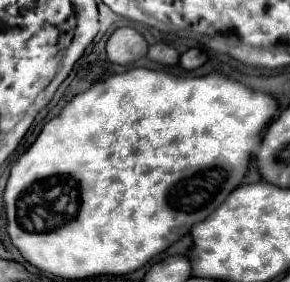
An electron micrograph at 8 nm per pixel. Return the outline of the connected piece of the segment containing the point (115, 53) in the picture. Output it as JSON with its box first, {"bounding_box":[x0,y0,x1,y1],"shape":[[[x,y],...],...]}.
{"bounding_box":[107,26,147,64],"shape":[[[131,26],[117,28],[107,40],[107,56],[113,64],[133,64],[147,54],[145,38]]]}

